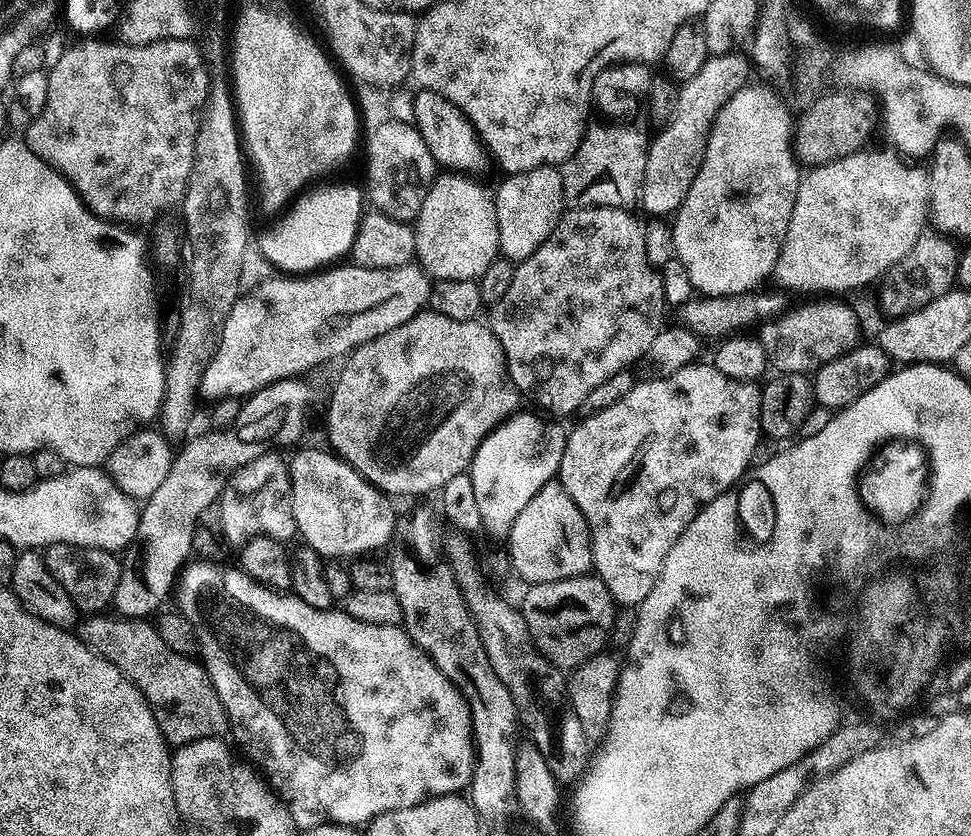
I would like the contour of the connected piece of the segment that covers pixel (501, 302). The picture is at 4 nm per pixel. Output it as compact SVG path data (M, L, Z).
M573 208L565 211L558 226L554 226L554 234L550 234L550 238L546 238L546 242L542 242L542 246L538 246L538 250L534 250L530 258L515 265L514 279L510 281L506 294L502 294L502 298L498 298L498 302L494 302L487 309L486 323L504 351L504 367L508 369L509 380L521 397L529 396L538 407L553 412L553 417L564 418L562 416L568 416L571 412L581 411L590 390L595 390L602 382L606 382L610 374L631 369L647 354L650 342L653 342L655 335L665 327L666 305L662 294L662 278L655 267L651 268L648 265L648 252L644 249L644 232L630 213L631 211L622 208Z

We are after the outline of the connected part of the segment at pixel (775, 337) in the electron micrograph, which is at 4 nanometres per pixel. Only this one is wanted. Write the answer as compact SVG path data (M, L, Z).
M836 302L806 304L794 312L787 311L775 322L765 323L758 332L768 363L777 373L811 373L848 349L857 347L859 336L860 320L855 312L848 305Z

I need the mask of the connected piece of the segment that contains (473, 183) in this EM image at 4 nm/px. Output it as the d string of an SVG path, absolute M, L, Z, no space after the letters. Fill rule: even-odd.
M456 170L441 171L428 188L426 198L422 202L422 210L416 215L415 259L433 281L446 278L479 281L482 270L486 270L486 266L490 266L490 262L494 262L500 256L496 201L490 188L471 178L471 175L461 174Z

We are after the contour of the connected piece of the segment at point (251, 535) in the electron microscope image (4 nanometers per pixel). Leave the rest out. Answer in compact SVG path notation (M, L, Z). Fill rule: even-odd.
M262 455L247 467L240 468L230 477L220 496L220 524L224 527L225 538L232 544L244 546L261 537L288 542L291 536L297 535L292 509L289 507L288 465L283 459L280 461L272 455Z

